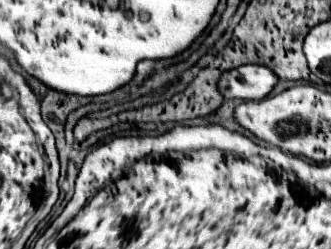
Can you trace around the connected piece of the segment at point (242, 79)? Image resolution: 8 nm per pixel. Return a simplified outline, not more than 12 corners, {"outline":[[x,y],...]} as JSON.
{"outline":[[242,65],[220,79],[226,99],[264,99],[278,75]]}

